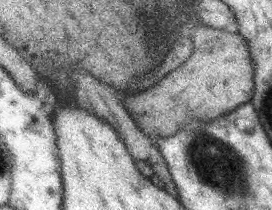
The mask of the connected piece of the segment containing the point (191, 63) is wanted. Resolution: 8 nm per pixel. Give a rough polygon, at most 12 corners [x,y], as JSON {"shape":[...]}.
{"shape":[[191,21],[193,54],[124,100],[137,127],[173,136],[254,97],[239,32]]}

